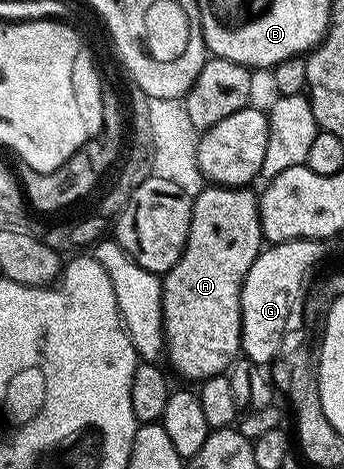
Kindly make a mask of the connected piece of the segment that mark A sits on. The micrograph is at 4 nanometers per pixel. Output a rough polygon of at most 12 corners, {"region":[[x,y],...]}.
{"region":[[209,184],[163,274],[164,348],[193,383],[241,356],[260,203]]}

